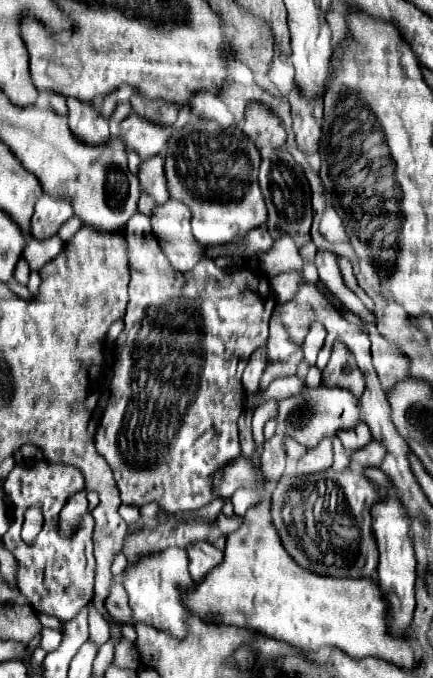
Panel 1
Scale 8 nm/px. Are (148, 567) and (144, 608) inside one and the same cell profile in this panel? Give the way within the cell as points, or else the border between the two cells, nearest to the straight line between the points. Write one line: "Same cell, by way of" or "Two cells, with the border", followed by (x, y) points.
Same cell, by way of (150, 588)

